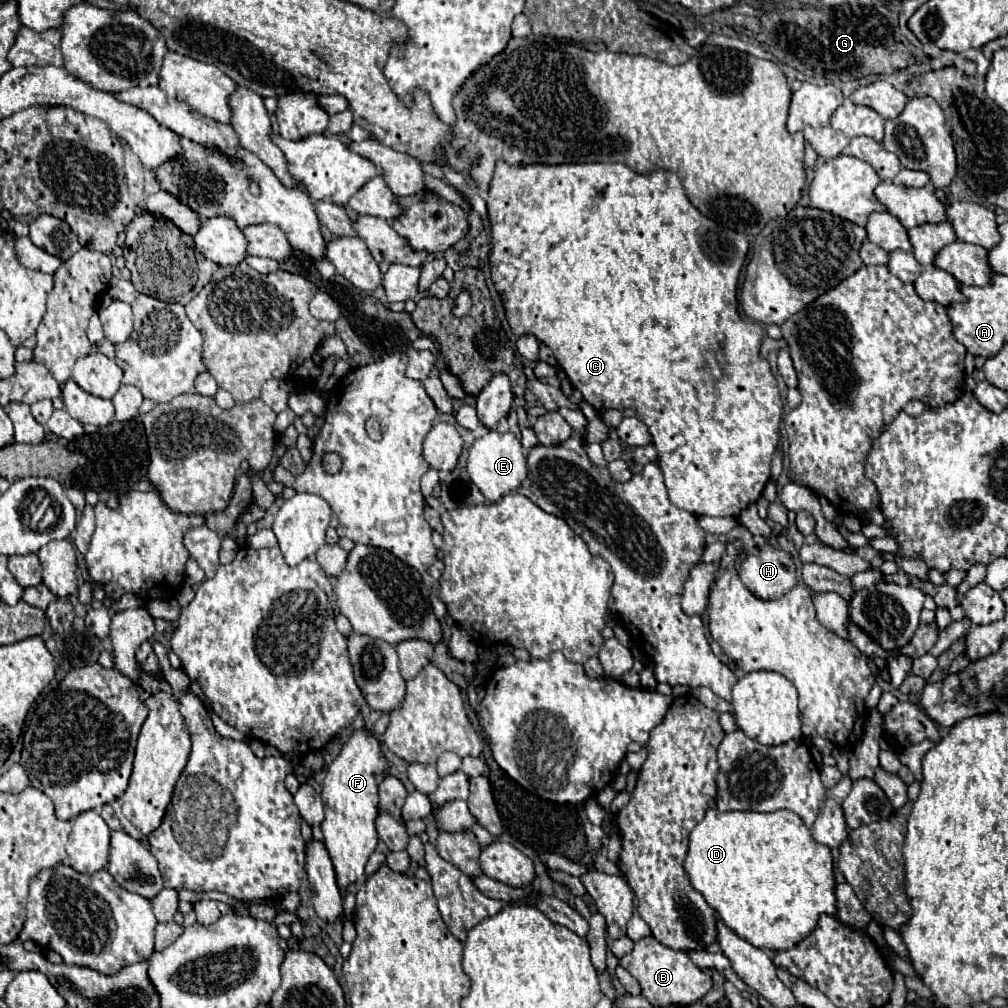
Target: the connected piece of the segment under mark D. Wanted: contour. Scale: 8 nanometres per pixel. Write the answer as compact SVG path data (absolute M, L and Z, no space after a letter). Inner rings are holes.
M709 807L703 821L689 835L685 871L695 891L699 891L723 923L753 947L783 951L795 947L815 931L819 915L835 915L835 879L833 856L829 847L813 841L811 831L793 811L773 813L755 811L719 811Z

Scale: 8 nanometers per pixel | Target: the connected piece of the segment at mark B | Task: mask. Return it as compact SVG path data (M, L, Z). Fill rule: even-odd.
M645 937L635 943L635 949L629 955L621 957L621 967L625 967L643 989L643 997L647 997L655 1007L665 1007L667 1003L673 1003L677 1007L687 1007L695 1001L699 1001L713 985L711 977L695 967L691 959L683 951L673 951L665 945L661 945L653 937Z

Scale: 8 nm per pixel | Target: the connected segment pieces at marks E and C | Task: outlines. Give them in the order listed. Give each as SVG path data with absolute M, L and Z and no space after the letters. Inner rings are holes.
M491 429L485 437L477 439L471 445L469 455L467 455L467 473L469 473L471 481L479 487L479 491L489 501L497 503L503 495L517 489L519 483L527 477L527 459L523 455L519 439L511 431L501 433L497 429Z
M499 159L499 163L495 165L495 175L491 179L491 185L489 185L489 193L487 193L487 215L489 215L489 225L491 225L491 251L489 251L489 265L491 265L491 279L495 283L495 289L497 293L501 295L503 299L503 307L505 307L505 315L507 315L507 321L511 325L511 331L515 337L523 337L523 335L533 335L537 337L541 343L545 343L547 347L551 347L559 367L567 373L571 385L575 389L579 389L583 393L583 399L595 407L597 411L605 411L605 409L625 409L625 407L633 407L637 411L637 417L649 427L651 431L651 437L653 437L653 445L657 447L657 453L659 453L659 467L665 475L665 487L669 491L669 499L673 505L677 505L679 509L685 509L693 515L711 515L711 517L733 517L737 519L739 513L749 507L751 503L757 503L757 499L761 497L767 481L771 479L771 457L773 457L773 451L779 443L779 425L781 425L781 415L783 415L783 401L779 397L779 387L777 387L777 381L771 373L771 367L765 359L759 357L759 345L761 345L761 327L757 323L749 323L745 319L739 317L737 313L737 284L739 281L739 273L741 273L741 267L745 263L745 255L749 251L749 243L745 239L743 233L737 233L737 231L727 231L727 229L721 229L715 221L703 217L687 199L685 191L683 191L683 185L681 185L681 179L669 171L669 169L655 169L651 173L635 173L633 169L629 169L625 163L563 163L563 165L543 165L543 163L533 163L533 165L509 165L507 161Z

